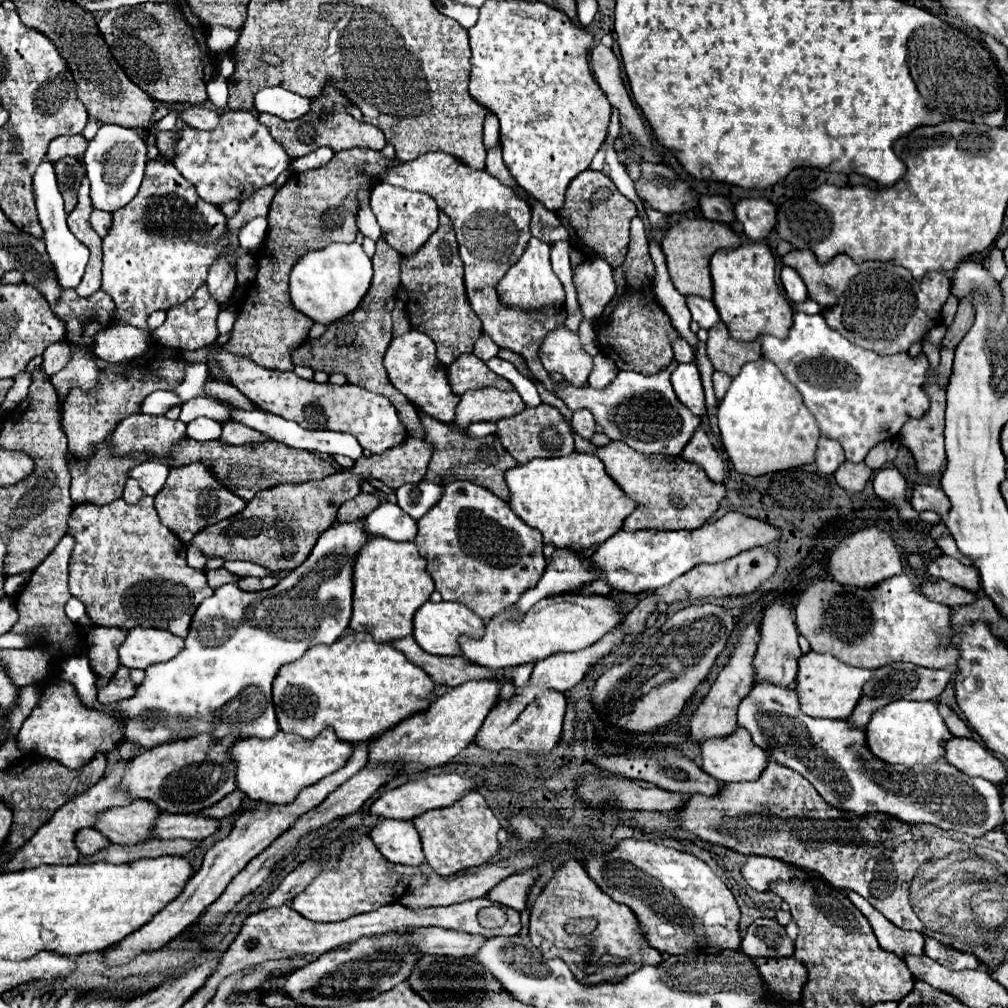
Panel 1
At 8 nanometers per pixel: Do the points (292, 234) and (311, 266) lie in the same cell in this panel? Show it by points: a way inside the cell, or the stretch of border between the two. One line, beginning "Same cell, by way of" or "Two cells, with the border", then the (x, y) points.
Two cells, with the border (292, 301), (289, 284), (294, 265), (310, 251), (323, 249), (330, 245), (330, 243), (343, 242)

